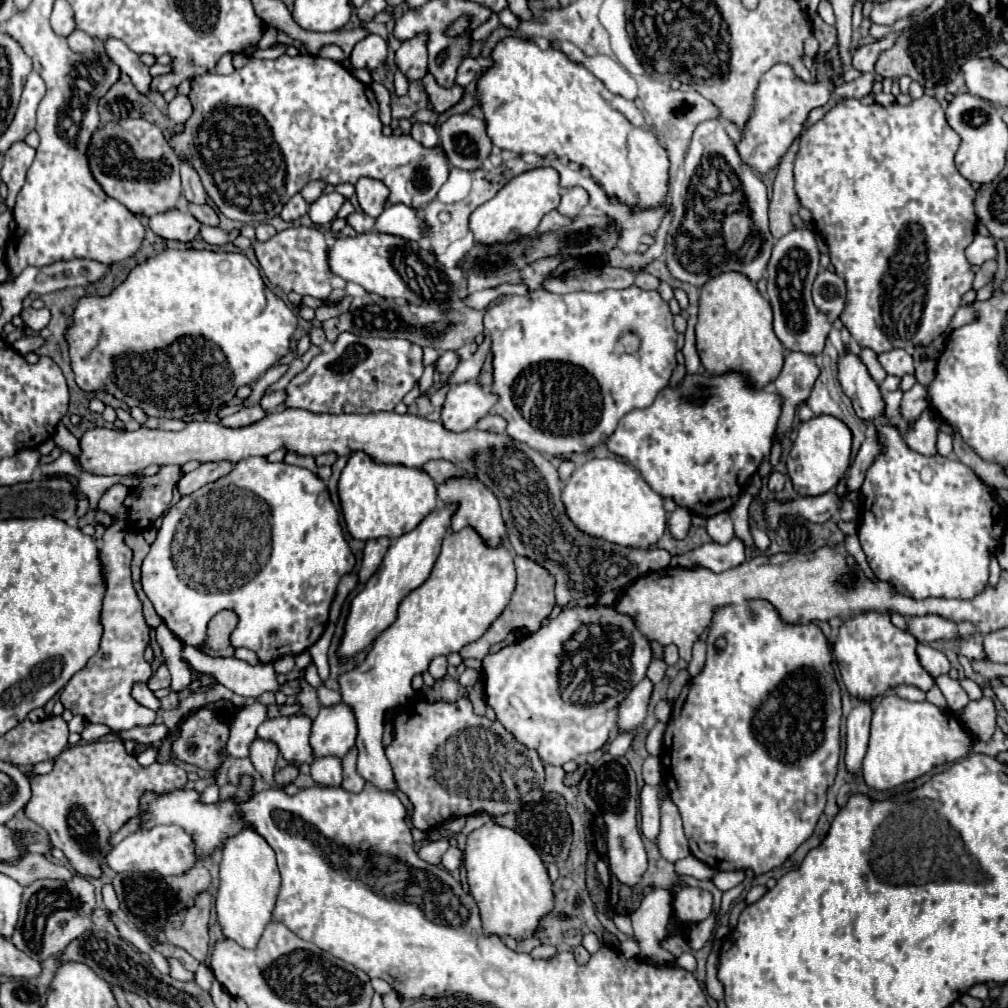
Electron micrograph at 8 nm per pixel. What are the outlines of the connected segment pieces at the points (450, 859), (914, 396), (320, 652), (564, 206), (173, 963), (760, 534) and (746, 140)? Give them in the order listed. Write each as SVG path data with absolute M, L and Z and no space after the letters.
M450 846L442 858L442 866L448 870L448 872L454 872L460 868L460 862L462 862L462 854L456 846Z
M914 384L908 392L904 392L904 398L900 402L900 416L904 418L904 430L916 422L916 418L930 406L928 392L924 386Z
M326 630L326 632L322 634L322 638L320 638L312 648L310 648L312 660L314 660L314 664L316 664L318 674L320 674L322 680L328 678L328 658L326 658L326 654L328 654L330 640L332 640L332 630Z
M584 188L562 190L562 200L560 200L560 206L558 206L560 214L574 218L582 212L584 206L588 206L588 192Z
M168 957L167 960L170 964L170 976L172 978L183 982L192 980L194 978L192 973L182 968L182 964L177 963L177 959Z
M749 520L749 524L751 527L752 536L754 539L754 543L756 547L764 552L770 546L770 539L768 537L767 531L760 528L754 521Z
M776 64L762 78L754 92L754 106L748 122L740 130L740 140L736 142L736 150L740 158L752 168L752 172L768 174L776 168L782 156L790 150L792 142L802 134L804 124L808 120L810 110L824 106L836 88L836 74L824 76L816 82L804 82L796 78L792 66Z

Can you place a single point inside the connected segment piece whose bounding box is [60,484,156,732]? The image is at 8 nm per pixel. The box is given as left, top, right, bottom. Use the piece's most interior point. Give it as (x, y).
(100, 692)

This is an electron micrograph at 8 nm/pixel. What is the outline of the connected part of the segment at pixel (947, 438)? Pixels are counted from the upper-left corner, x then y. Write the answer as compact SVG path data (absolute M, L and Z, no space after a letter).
M940 431L937 436L936 448L940 456L950 456L953 452L953 439L951 435Z

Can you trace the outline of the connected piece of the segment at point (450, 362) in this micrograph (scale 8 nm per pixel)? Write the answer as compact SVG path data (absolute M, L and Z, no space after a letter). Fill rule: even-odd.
M444 352L444 354L438 358L438 362L436 362L436 370L438 370L442 376L448 376L448 374L452 374L452 372L456 370L458 362L460 362L460 356L458 356L456 352Z

